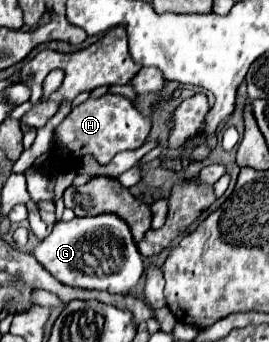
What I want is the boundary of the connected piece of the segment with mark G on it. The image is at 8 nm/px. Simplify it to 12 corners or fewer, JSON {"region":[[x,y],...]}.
{"region":[[117,215],[59,221],[31,255],[57,281],[127,295],[143,257]]}

